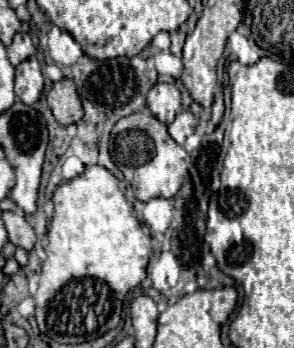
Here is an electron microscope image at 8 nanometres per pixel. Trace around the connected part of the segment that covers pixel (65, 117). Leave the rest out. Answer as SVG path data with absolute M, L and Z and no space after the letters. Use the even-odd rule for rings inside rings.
M63 78L53 84L53 88L47 92L47 104L55 120L63 126L71 122L79 122L83 118L83 106L77 96L75 82L69 78Z

